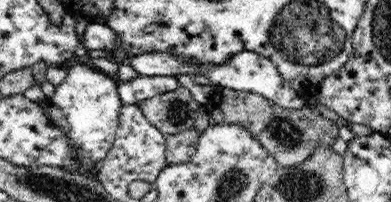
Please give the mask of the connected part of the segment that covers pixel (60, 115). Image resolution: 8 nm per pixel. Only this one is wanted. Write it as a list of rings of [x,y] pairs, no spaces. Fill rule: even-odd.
[[[73,65],[66,72],[64,80],[55,87],[55,95],[45,99],[49,103],[48,106],[46,104],[47,114],[53,124],[59,124],[71,136],[71,142],[81,154],[91,156],[89,164],[94,164],[97,160],[102,164],[115,141],[120,120],[123,104],[118,93],[119,82],[91,65]]]

